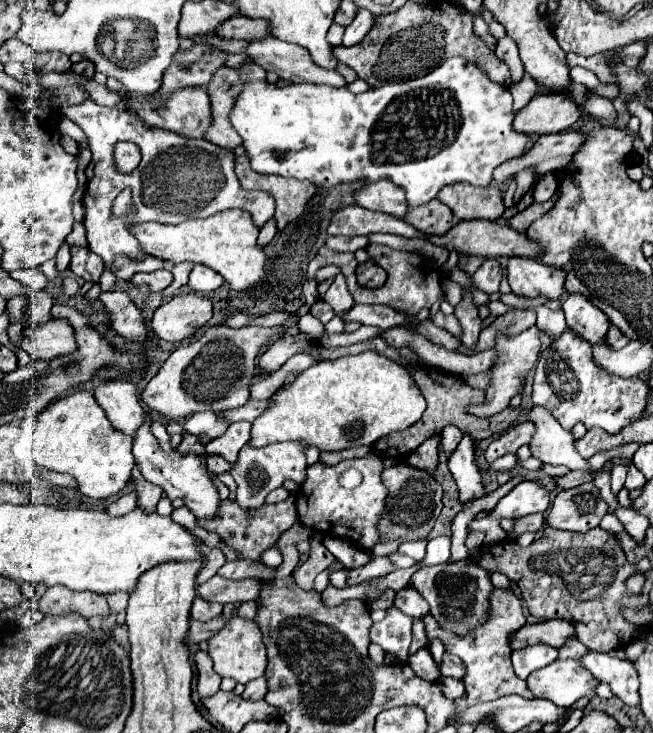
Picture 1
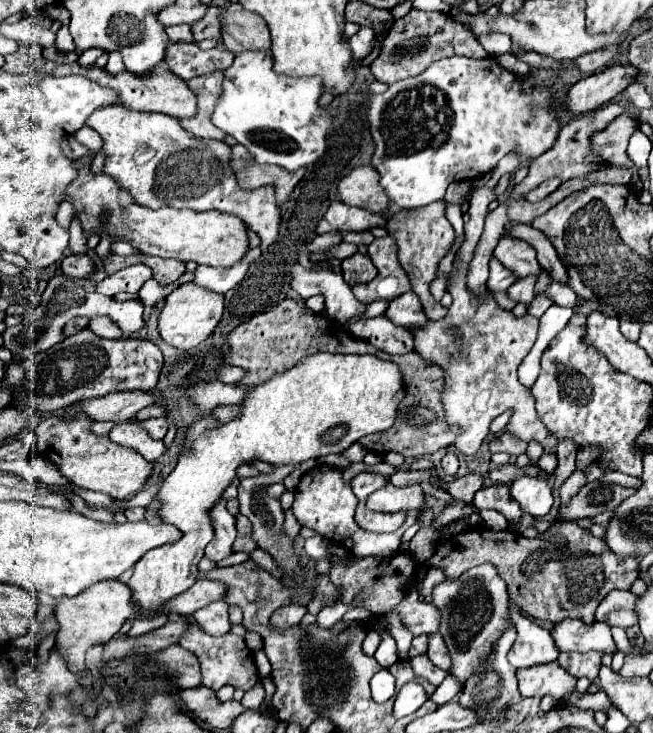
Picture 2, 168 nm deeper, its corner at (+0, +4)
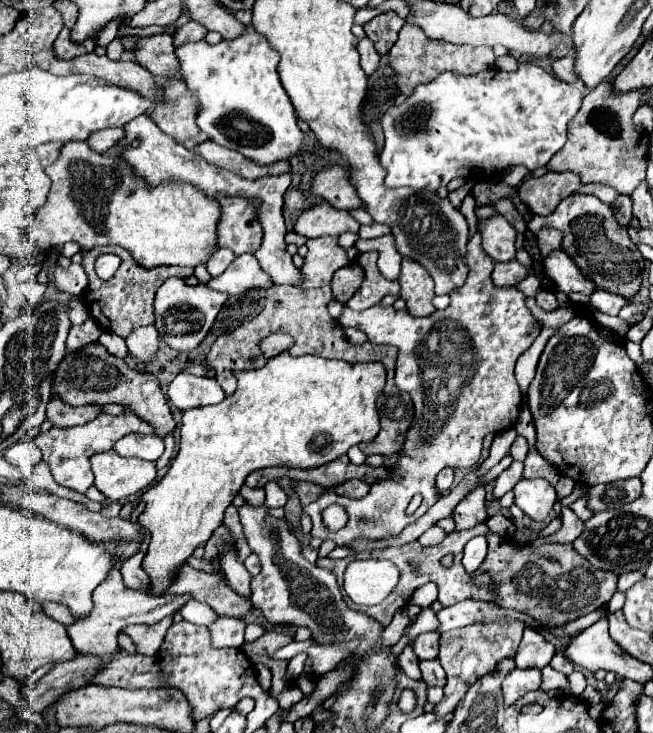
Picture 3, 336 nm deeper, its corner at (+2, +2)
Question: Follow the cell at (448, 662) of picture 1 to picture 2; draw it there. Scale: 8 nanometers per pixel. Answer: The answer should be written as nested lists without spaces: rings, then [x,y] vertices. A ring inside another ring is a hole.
[[[430,634],[428,636],[428,652],[426,652],[426,656],[434,666],[438,666],[442,670],[450,668],[450,654],[448,654],[448,648],[446,648],[440,634]]]

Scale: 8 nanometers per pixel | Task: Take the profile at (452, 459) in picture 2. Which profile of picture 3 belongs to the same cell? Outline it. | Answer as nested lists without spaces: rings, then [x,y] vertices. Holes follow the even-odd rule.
[[[444,468],[438,472],[436,476],[436,486],[442,494],[446,494],[452,488],[452,480],[454,480],[454,470],[452,468]]]

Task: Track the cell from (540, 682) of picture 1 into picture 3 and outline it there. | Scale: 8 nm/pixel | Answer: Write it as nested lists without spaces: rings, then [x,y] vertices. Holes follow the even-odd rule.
[[[514,668],[514,670],[504,678],[504,684],[502,684],[504,702],[506,702],[506,704],[512,704],[512,702],[516,702],[518,698],[522,698],[524,692],[540,690],[540,684],[542,684],[542,674],[540,674],[540,670],[520,670],[520,668]]]

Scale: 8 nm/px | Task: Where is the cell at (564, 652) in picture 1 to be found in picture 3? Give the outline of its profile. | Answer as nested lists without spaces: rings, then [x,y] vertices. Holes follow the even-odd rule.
[[[556,654],[556,656],[552,658],[550,666],[552,666],[554,670],[558,670],[558,672],[564,672],[566,676],[570,676],[572,670],[574,670],[574,664],[572,664],[564,654]]]

